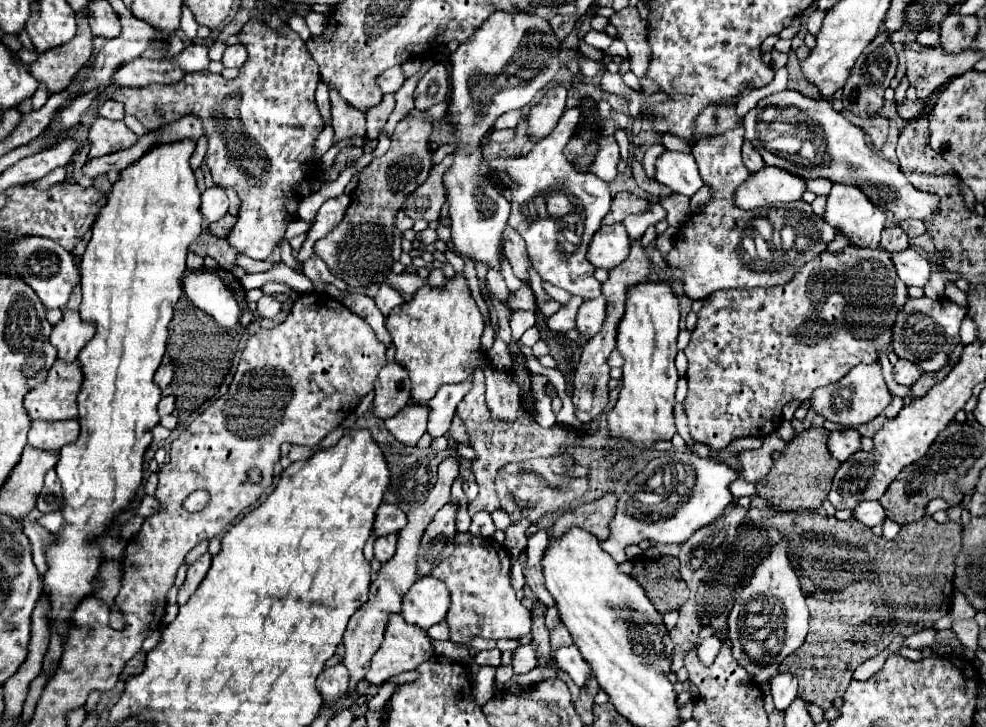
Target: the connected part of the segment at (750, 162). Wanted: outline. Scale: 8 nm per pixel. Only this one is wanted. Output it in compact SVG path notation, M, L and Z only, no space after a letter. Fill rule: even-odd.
M745 140L745 144L743 144L743 164L745 164L745 168L749 168L751 174L759 172L765 166L761 154L753 148L753 144L749 144L749 140Z

